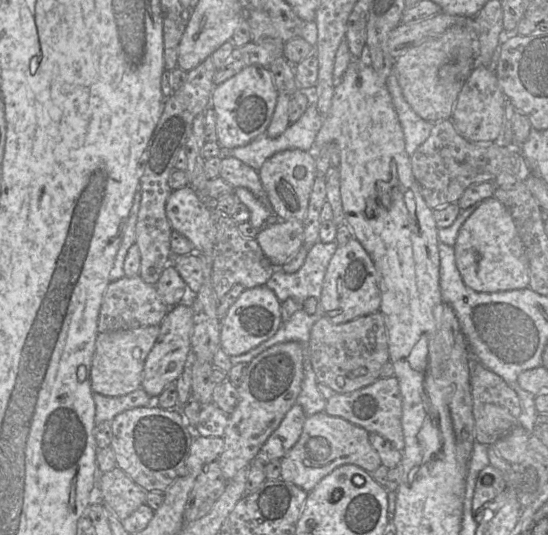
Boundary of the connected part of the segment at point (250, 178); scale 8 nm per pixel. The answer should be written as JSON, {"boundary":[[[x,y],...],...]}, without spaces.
{"boundary":[[[221,157],[220,177],[233,188],[244,187],[250,190],[271,210],[267,194],[262,186],[258,172],[235,157]]]}

